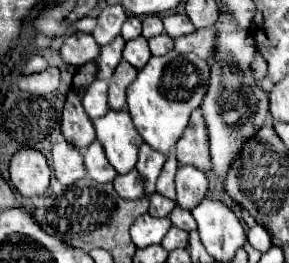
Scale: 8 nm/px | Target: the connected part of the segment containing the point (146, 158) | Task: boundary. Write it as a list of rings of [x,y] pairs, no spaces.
[[[144,143],[140,147],[136,169],[140,171],[140,175],[146,183],[146,195],[154,193],[154,185],[156,185],[156,179],[162,171],[164,163],[166,163],[166,155],[160,155],[158,151],[152,151],[152,147],[148,147],[148,143]]]

